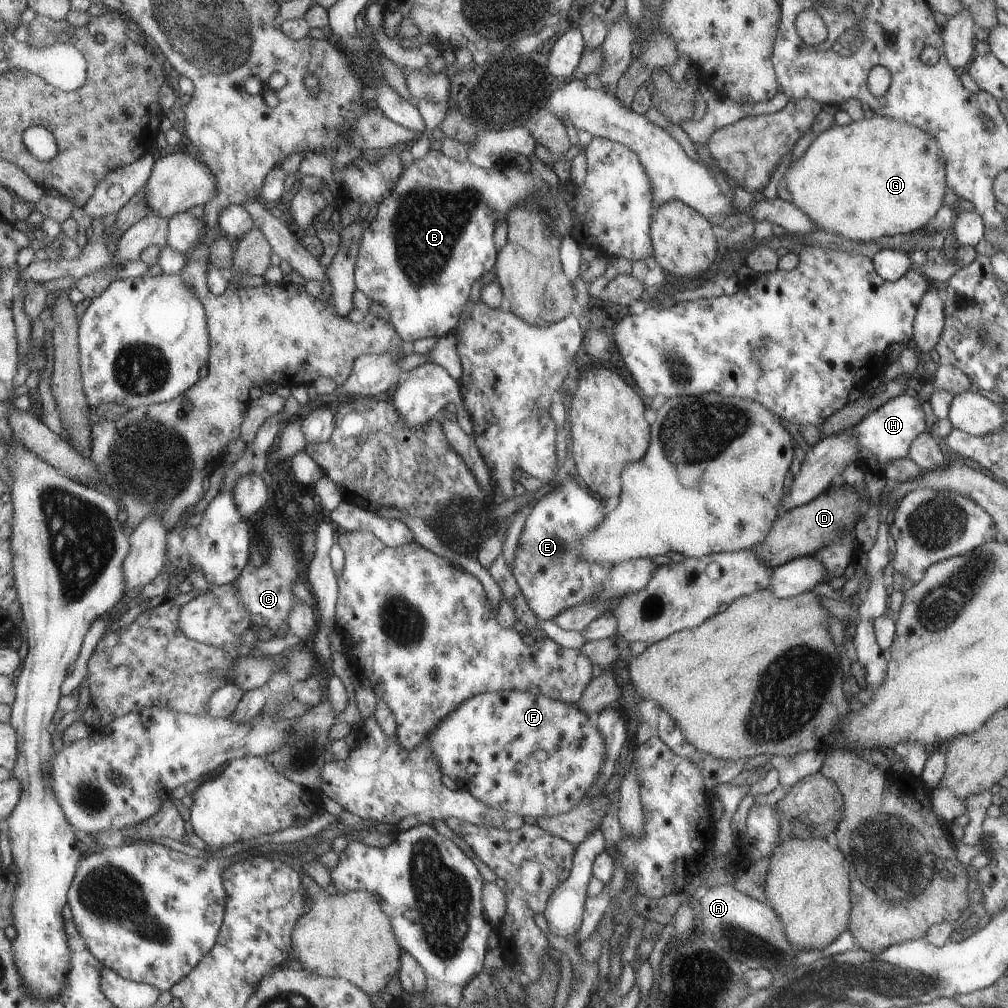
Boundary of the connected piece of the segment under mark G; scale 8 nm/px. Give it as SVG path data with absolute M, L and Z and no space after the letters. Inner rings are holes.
M874 115L869 120L853 121L848 126L834 125L815 134L807 150L787 166L781 183L791 195L791 204L805 212L816 230L856 242L871 242L928 225L941 209L945 178L944 158L931 135L911 124Z

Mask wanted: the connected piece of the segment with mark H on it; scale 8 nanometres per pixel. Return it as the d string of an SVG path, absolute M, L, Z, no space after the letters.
M903 394L889 398L883 402L879 408L871 410L865 414L861 420L851 428L857 440L857 465L866 467L868 457L873 456L878 464L878 474L883 477L886 464L905 458L911 442L925 431L925 416L921 404L912 398Z

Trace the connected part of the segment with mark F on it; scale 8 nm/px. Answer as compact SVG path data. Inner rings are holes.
M519 690L475 694L457 706L428 736L439 771L487 807L537 819L572 810L587 795L603 764L603 740L575 705Z

